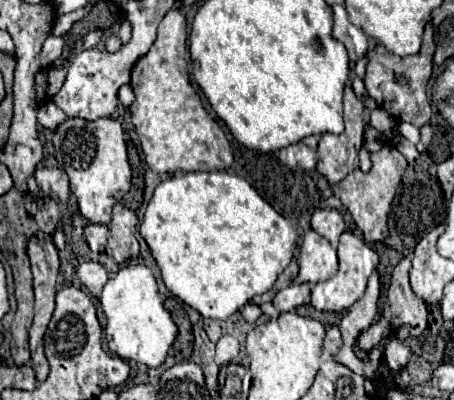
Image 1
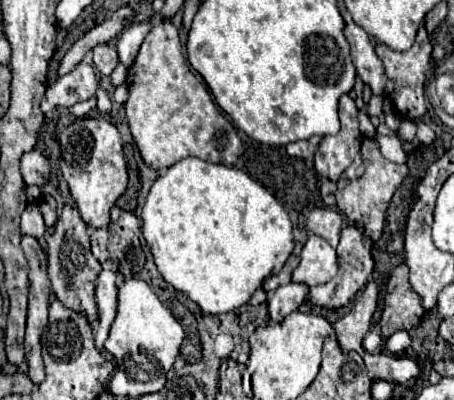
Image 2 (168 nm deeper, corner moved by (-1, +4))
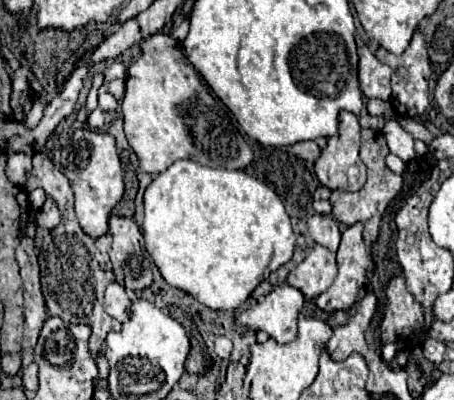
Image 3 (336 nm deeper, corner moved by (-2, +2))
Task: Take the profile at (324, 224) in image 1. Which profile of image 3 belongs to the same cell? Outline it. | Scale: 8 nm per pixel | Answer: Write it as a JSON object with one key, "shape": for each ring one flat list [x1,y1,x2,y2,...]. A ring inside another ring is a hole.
{"shape":[[313,214,309,220,307,220,307,226,309,226,309,234,311,238,329,248,331,252,335,252,339,248,339,240,341,240,341,230,339,230,339,224,333,216,327,216,327,214]]}

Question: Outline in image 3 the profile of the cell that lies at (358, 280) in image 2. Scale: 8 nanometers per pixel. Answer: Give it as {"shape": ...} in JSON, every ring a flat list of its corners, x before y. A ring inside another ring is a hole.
{"shape":[[353,224,343,232,341,246,337,250,339,274,331,288,325,294,319,294,315,300,321,310,349,310,355,304,357,292,367,279,367,270,374,266,371,254,363,244,362,233,361,224]]}

